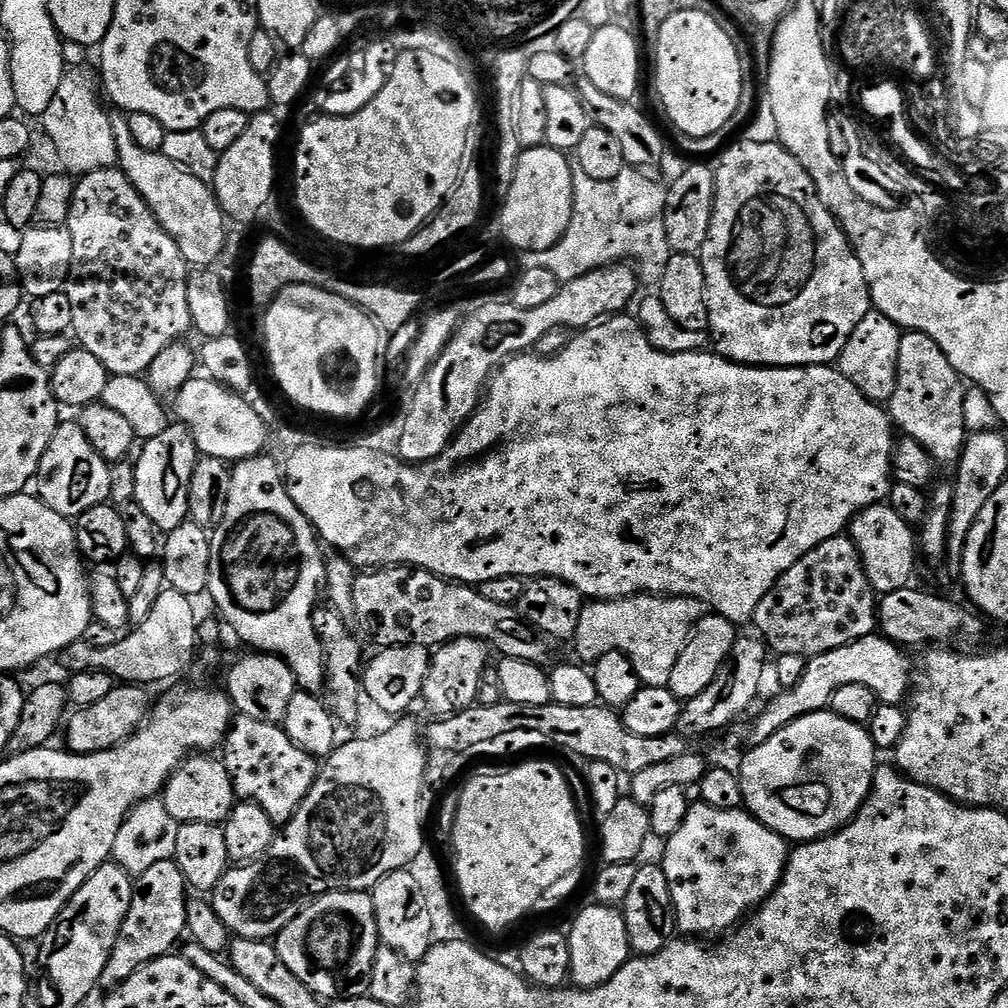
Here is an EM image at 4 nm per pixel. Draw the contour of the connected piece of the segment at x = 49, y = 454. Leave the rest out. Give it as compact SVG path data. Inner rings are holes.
M61 422L50 440L50 446L46 447L46 454L42 455L34 487L40 499L46 502L46 506L50 506L50 510L58 510L58 514L75 518L86 514L86 510L94 506L109 503L111 473L108 461L99 456L94 446L90 446L79 423Z

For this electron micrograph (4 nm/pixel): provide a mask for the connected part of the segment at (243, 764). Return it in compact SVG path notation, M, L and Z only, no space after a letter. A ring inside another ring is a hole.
M237 715L228 729L222 745L222 759L237 797L266 810L266 818L277 826L288 824L290 818L294 818L322 767L321 761L294 743L281 725L257 722L242 715Z

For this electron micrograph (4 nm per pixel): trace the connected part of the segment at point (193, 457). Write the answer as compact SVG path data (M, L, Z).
M172 422L166 430L162 430L162 434L158 434L158 438L143 441L139 452L134 460L136 465L134 503L142 506L142 510L146 510L150 522L154 522L154 526L161 533L173 532L189 519L190 478L194 478L194 466L198 459L195 439L184 424Z

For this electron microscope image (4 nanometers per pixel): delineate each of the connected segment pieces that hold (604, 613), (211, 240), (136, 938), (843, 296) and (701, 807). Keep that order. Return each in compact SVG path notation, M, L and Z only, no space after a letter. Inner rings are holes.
M641 594L624 600L594 600L585 603L582 618L578 618L574 645L585 665L595 664L602 654L621 652L634 666L641 685L667 688L678 654L682 654L685 642L705 615L705 605L689 596Z
M113 115L112 129L120 155L120 171L126 174L126 178L130 178L130 182L138 190L138 194L142 194L150 210L154 210L158 222L168 231L170 238L178 242L178 250L182 250L189 265L215 265L223 252L224 241L229 233L229 229L224 228L226 217L216 201L215 191L194 178L194 174L190 174L185 168L179 168L174 162L170 162L170 158L166 158L163 151L142 150L142 146L134 142L134 134L130 134L127 115Z
M175 859L158 862L150 866L150 870L135 877L130 910L126 910L118 942L110 954L110 962L106 962L106 970L100 979L100 984L106 986L105 989L111 990L126 982L130 974L142 970L142 966L146 966L151 960L169 955L175 949L172 947L181 943L180 935L183 937L188 927L186 906L189 899L190 885L184 879Z
M737 139L728 145L722 153L720 168L715 169L716 174L716 201L714 214L710 222L710 234L698 253L700 265L706 274L706 294L708 295L708 309L710 310L710 340L719 355L734 361L735 364L746 364L758 368L809 368L812 364L827 364L839 361L846 342L850 342L850 334L854 334L854 326L866 318L866 314L873 311L872 295L866 282L866 274L862 262L858 262L856 251L852 248L848 236L840 228L839 222L830 214L830 210L818 196L818 190L802 170L783 144L773 142L767 144L764 140Z
M703 802L691 805L682 826L667 837L662 867L676 911L676 927L688 938L720 938L731 933L780 885L788 865L789 841L753 818L751 812L735 808L718 810Z

